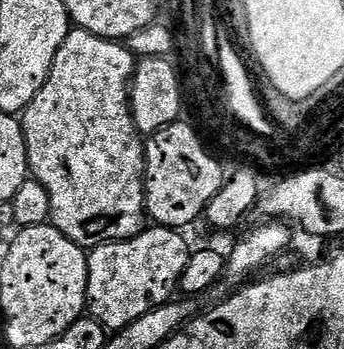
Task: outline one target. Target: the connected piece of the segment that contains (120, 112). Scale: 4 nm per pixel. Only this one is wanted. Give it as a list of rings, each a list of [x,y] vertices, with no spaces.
[[[72,29],[65,37],[61,49],[57,49],[57,57],[53,61],[45,85],[37,93],[37,97],[33,97],[33,101],[21,115],[23,136],[27,146],[27,165],[30,174],[41,185],[45,185],[45,193],[49,193],[50,222],[62,235],[69,237],[84,249],[99,247],[102,243],[117,243],[120,239],[131,239],[145,227],[145,143],[141,138],[139,128],[135,126],[135,119],[131,115],[129,98],[131,80],[135,74],[136,66],[136,56],[132,55],[130,49],[122,42],[103,39],[100,35],[94,35],[82,29]]]

